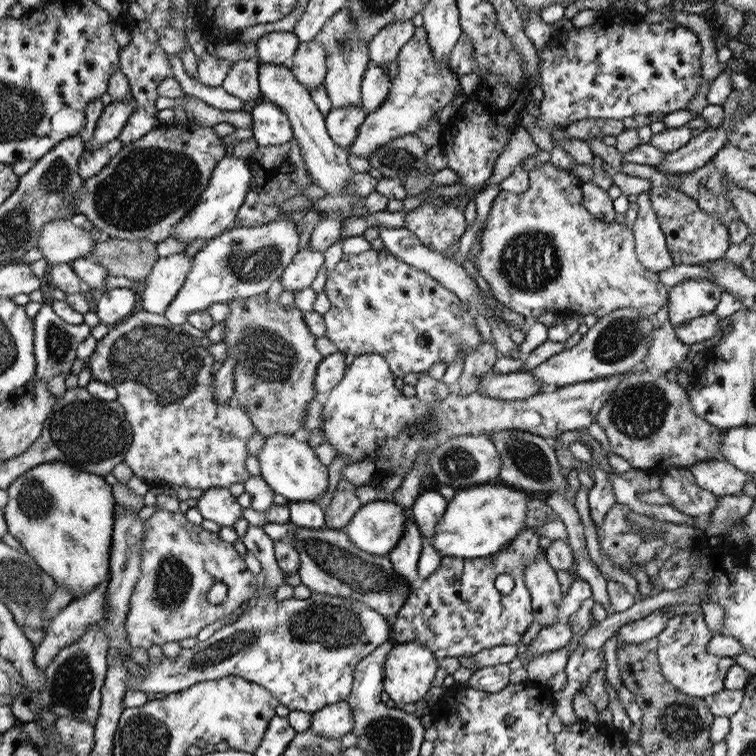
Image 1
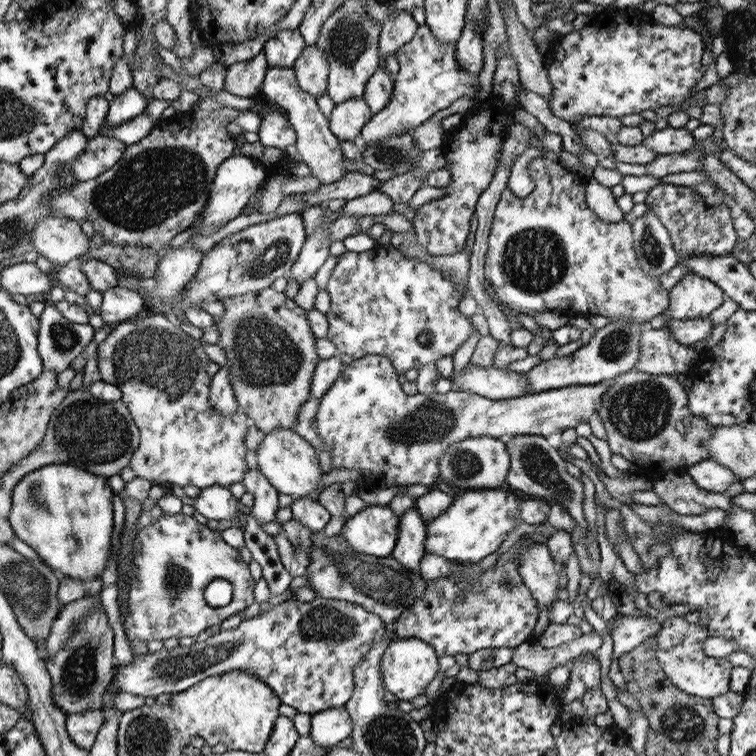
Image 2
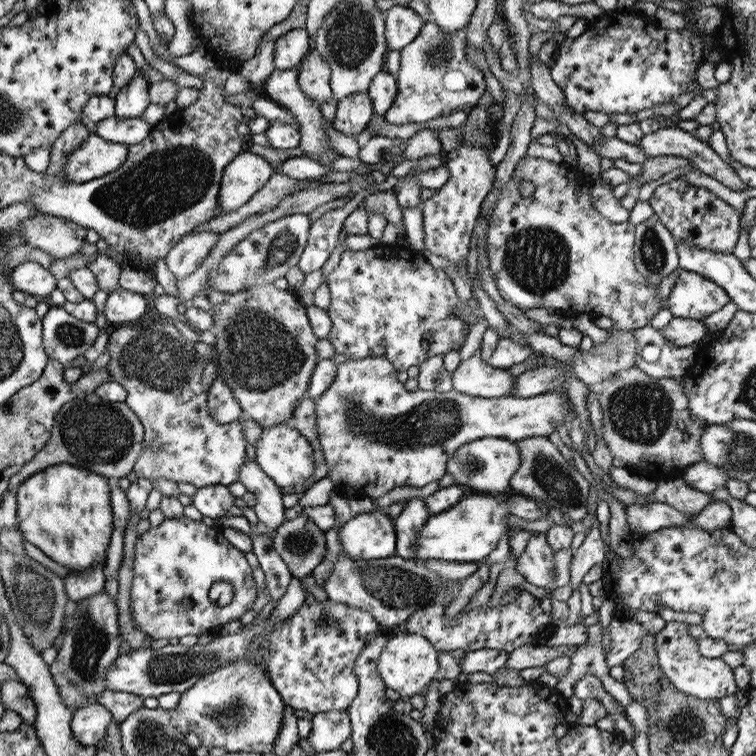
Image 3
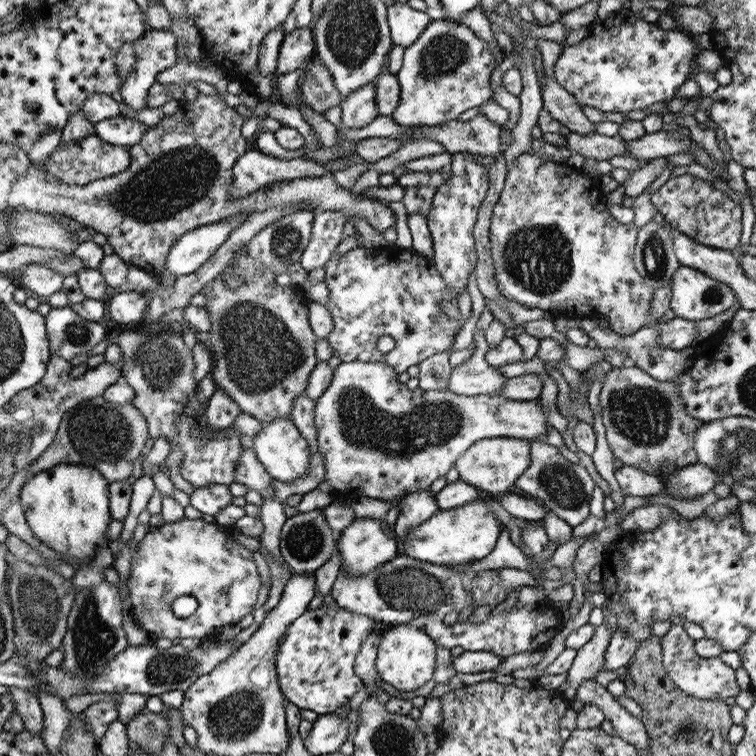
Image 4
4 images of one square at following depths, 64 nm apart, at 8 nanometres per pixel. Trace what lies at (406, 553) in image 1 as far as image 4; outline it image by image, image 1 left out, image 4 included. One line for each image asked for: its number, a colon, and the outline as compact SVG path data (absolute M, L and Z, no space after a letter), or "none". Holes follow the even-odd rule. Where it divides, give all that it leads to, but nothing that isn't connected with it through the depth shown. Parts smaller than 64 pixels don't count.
2: M415 506L399 516L399 538L395 542L391 558L395 558L411 572L419 570L419 560L425 554L425 530L427 528Z
3: M411 498L407 500L407 504L403 506L401 514L393 520L393 526L395 526L395 534L397 534L397 544L395 544L395 556L403 558L403 560L415 560L419 562L419 558L415 556L415 546L417 546L417 536L423 528L423 524L427 522L429 518L429 510L425 508L425 502L421 498Z
4: M427 490L405 494L397 506L399 506L399 514L393 524L395 526L393 532L395 532L397 540L405 540L411 528L417 528L427 518L431 518L433 514L439 512L435 494L429 494Z

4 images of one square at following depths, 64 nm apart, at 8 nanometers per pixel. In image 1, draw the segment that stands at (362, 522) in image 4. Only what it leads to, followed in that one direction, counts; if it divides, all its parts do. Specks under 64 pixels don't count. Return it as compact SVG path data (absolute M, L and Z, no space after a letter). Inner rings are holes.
M389 496L387 500L375 500L375 502L361 506L353 514L353 518L343 526L343 530L359 550L373 554L373 556L387 556L397 546L397 542L403 538L405 526L409 520L407 516L409 516L409 510L391 502L391 496Z

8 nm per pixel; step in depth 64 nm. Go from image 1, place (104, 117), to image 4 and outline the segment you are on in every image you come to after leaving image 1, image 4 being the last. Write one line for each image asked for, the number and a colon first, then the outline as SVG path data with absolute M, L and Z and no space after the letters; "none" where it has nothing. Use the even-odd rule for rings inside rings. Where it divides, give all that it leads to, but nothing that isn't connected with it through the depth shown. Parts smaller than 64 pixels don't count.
2: M133 86L127 88L123 94L115 96L109 102L109 110L105 114L105 128L117 128L123 122L139 116L147 108L147 100L137 92Z
3: M137 70L135 78L127 86L123 86L115 96L115 116L117 118L139 118L149 104L151 104L149 82Z
4: M153 30L145 32L133 42L135 66L119 88L121 104L119 110L143 110L147 92L155 84L155 76L175 64L175 36L171 32Z

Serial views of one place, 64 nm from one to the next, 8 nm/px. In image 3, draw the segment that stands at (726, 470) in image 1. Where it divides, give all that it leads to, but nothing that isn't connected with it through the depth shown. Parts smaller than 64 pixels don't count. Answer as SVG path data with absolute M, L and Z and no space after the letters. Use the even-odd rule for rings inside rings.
M701 460L697 464L687 466L681 480L685 480L691 488L695 488L699 492L711 494L713 490L725 486L729 482L729 476L721 468L715 468L715 464Z

